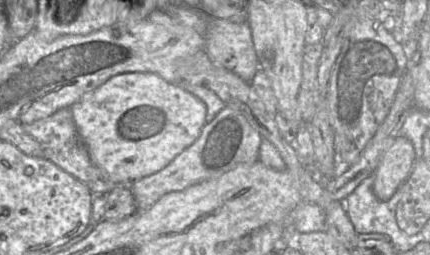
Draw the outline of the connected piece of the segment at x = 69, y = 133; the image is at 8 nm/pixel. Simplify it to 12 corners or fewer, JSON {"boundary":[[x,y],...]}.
{"boundary":[[71,107],[25,124],[44,158],[94,196],[118,187],[91,161]]}

